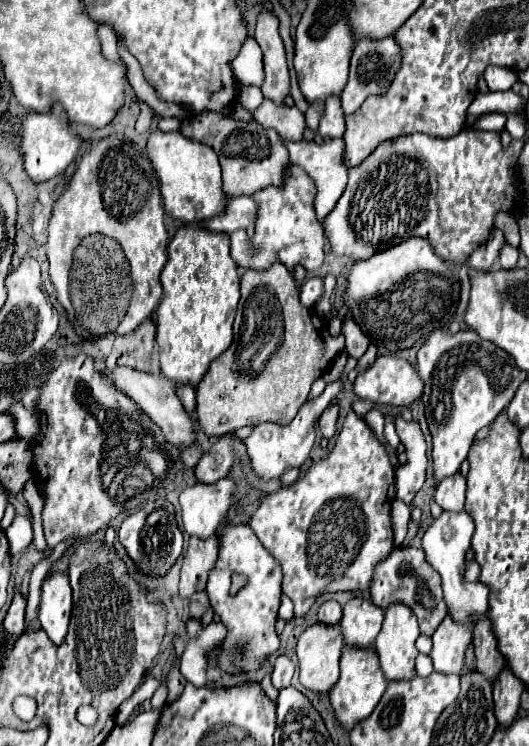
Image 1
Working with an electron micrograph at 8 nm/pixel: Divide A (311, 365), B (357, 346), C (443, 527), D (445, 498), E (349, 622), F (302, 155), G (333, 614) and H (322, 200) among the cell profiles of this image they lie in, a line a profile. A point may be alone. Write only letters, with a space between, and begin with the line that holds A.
A
B
C
D
E
F H
G

